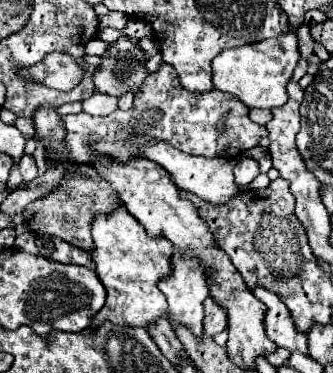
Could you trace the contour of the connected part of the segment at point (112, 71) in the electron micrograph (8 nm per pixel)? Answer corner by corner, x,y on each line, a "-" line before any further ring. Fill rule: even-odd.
122,36
102,56
102,64
94,74
94,86
102,94
116,98
120,98
128,90
136,94
138,86
142,86
142,80
148,78
144,64
144,52
128,36

